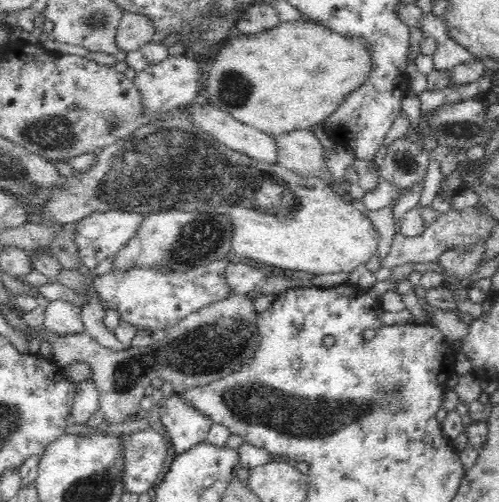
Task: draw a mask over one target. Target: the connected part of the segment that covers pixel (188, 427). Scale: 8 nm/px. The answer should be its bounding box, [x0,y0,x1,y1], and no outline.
[159,394,215,454]

